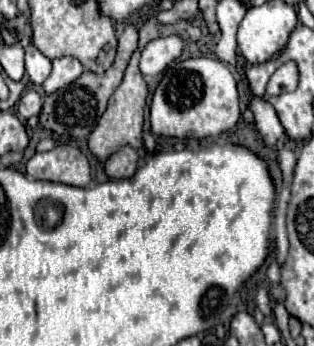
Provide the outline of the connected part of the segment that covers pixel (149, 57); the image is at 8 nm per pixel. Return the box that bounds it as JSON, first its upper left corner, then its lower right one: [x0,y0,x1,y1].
[140,36,186,78]

